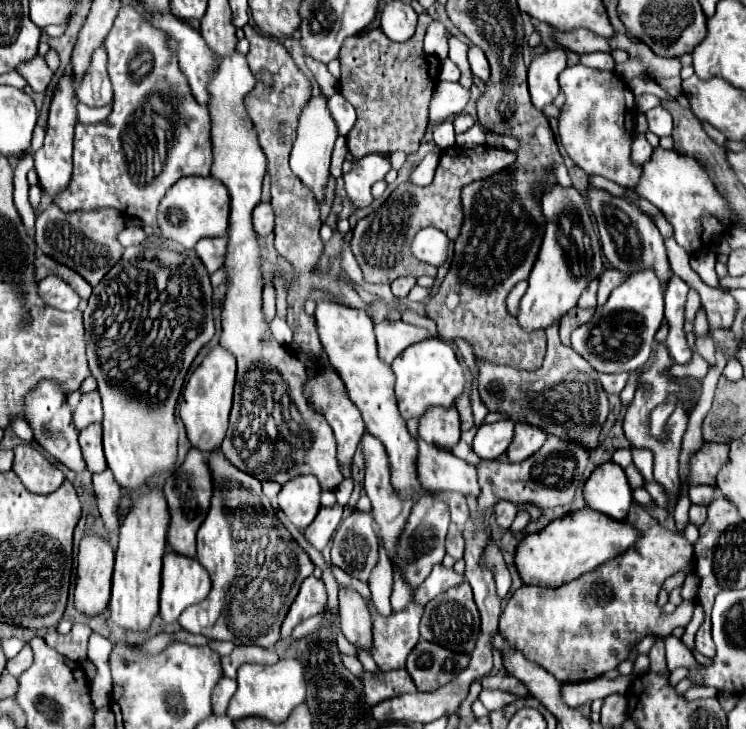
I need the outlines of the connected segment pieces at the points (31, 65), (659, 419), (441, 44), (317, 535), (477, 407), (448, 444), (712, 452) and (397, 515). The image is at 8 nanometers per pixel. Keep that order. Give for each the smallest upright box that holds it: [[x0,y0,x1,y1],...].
[[18,56,52,94],[648,394,678,440],[424,22,448,60],[304,504,344,550],[472,390,488,426],[420,408,460,450],[686,440,730,488],[362,432,412,558]]

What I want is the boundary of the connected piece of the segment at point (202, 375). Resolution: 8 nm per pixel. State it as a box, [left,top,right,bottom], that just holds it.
[180,346,236,452]

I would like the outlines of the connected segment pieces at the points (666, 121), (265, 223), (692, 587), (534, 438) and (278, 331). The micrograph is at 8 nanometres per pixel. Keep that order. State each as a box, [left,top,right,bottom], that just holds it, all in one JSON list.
[[646,106,672,138],[252,202,274,236],[682,574,698,600],[506,426,546,462],[270,314,292,346]]

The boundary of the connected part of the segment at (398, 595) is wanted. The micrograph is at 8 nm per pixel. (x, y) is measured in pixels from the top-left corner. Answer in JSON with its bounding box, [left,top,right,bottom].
[392,572,410,610]

